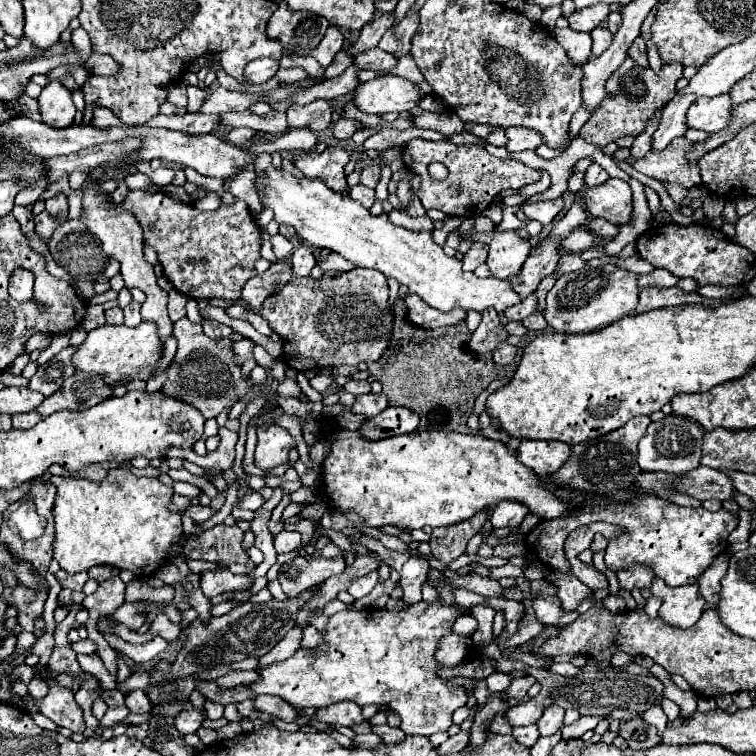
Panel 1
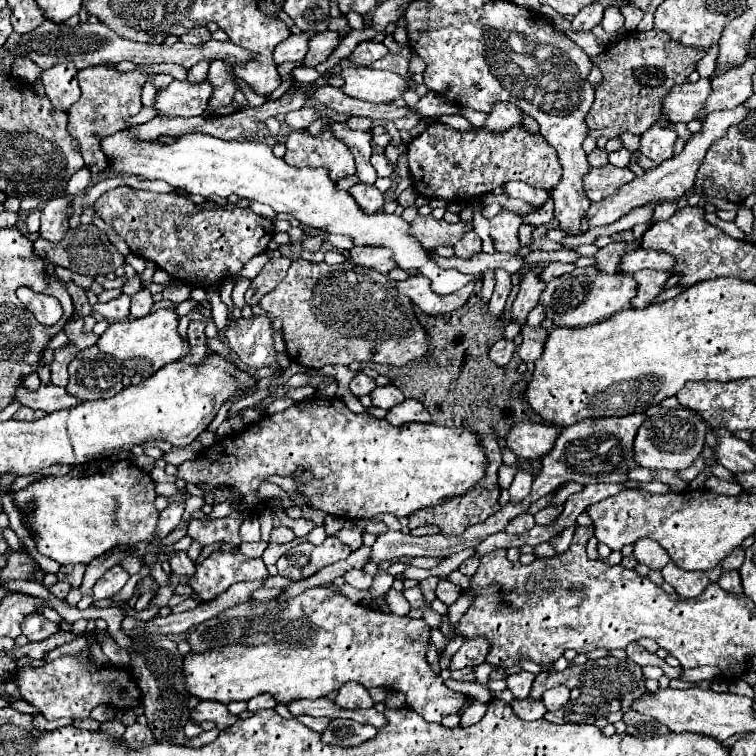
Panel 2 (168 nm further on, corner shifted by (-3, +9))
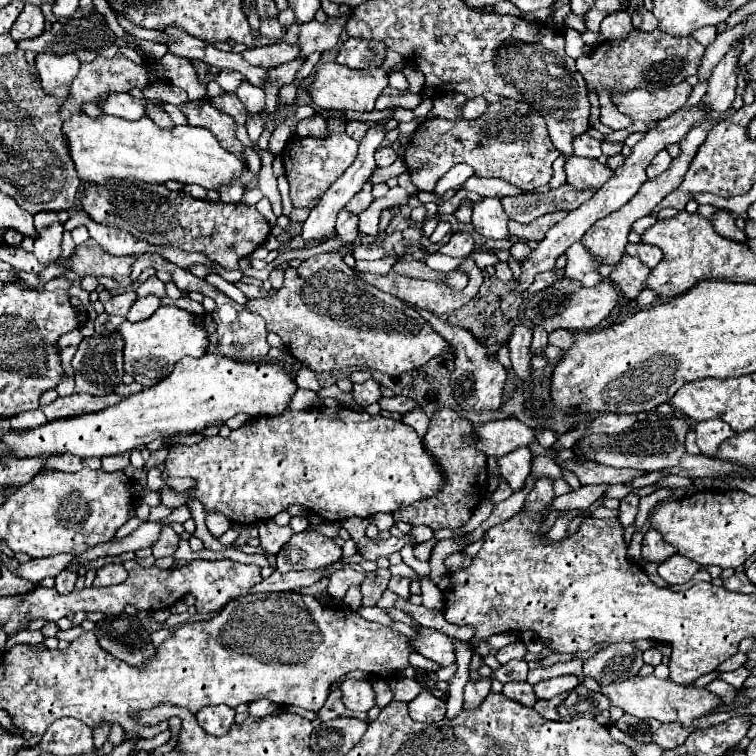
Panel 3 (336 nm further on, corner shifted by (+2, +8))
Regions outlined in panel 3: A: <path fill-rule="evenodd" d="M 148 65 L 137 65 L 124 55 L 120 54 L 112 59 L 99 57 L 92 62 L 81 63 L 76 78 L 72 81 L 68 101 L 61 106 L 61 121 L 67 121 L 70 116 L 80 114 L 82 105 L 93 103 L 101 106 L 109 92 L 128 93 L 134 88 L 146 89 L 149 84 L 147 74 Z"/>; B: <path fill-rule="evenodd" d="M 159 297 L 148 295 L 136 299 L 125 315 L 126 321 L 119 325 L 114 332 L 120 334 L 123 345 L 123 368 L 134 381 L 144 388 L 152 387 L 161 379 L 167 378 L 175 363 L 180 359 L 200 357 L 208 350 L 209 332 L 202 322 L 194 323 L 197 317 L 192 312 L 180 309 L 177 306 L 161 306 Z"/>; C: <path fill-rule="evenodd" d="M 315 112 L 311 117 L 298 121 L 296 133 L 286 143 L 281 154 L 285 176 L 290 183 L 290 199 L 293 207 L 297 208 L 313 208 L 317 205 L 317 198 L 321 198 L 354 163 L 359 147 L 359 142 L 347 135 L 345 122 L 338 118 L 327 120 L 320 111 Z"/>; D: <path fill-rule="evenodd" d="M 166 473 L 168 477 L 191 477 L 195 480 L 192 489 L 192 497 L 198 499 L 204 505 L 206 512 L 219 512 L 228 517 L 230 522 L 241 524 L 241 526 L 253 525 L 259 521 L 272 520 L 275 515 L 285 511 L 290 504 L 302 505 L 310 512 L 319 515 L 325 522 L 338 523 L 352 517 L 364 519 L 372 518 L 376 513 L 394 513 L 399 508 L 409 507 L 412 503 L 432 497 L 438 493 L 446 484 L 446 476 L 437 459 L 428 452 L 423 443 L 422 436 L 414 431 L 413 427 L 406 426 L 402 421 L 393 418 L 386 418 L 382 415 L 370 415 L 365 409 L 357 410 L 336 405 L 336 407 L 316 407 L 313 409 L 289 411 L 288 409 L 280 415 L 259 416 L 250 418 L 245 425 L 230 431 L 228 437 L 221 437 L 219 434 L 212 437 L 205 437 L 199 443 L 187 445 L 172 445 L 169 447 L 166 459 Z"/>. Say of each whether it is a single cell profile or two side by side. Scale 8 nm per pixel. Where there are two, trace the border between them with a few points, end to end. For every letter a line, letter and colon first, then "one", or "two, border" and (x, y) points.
A: one
B: two, border (161, 306), (148, 318), (135, 322), (126, 320)
C: two, border (327, 120), (326, 131), (322, 137), (299, 137), (295, 134)
D: one

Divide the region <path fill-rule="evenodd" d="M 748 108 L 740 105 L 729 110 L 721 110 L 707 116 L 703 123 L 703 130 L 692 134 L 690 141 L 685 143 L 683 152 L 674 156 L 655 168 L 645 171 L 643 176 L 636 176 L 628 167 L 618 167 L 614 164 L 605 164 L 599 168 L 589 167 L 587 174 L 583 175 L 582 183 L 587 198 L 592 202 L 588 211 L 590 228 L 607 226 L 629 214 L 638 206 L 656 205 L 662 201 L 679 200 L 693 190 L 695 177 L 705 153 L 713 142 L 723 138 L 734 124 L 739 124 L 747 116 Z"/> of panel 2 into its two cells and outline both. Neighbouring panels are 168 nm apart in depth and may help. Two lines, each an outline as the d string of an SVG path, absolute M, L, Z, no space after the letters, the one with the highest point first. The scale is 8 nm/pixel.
M740 105L736 106L736 108L721 110L707 116L707 118L702 121L702 132L692 134L692 138L685 143L685 148L681 154L674 156L674 158L662 164L656 165L655 168L653 167L647 170L647 172L645 171L643 176L635 176L635 178L631 179L631 182L627 182L627 184L621 186L619 190L616 190L615 194L607 196L607 198L604 198L600 202L591 203L591 207L588 211L589 227L596 228L598 226L610 225L622 216L629 214L629 212L638 206L654 206L662 201L668 200L677 201L682 196L687 195L687 193L693 190L695 177L709 146L718 140L718 138L723 138L724 134L727 134L727 129L731 126L742 122L747 116L747 112L749 112L749 109Z
M610 163L599 168L589 167L587 174L583 175L582 183L587 198L594 203L615 194L616 190L631 182L635 176L628 167L618 167Z

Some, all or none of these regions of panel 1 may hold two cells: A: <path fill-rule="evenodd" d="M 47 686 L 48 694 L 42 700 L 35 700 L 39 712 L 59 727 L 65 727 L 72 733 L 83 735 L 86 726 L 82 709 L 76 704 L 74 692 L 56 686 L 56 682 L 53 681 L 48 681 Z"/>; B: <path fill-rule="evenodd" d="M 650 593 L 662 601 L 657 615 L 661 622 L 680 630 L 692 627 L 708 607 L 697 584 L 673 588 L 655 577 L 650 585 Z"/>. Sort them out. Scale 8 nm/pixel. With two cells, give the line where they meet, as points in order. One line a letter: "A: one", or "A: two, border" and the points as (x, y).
A: one
B: one

